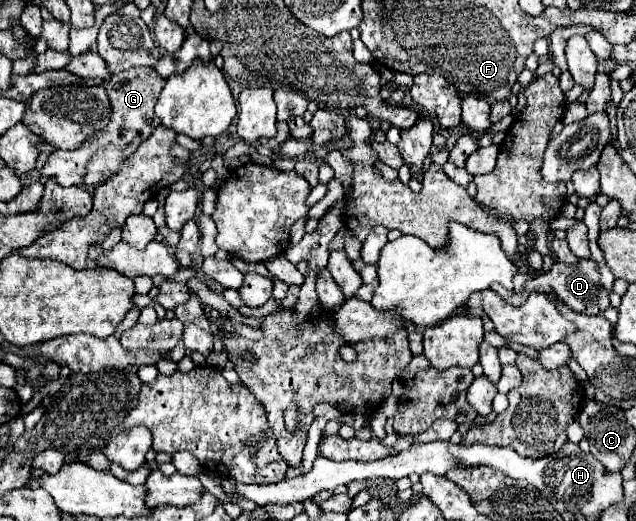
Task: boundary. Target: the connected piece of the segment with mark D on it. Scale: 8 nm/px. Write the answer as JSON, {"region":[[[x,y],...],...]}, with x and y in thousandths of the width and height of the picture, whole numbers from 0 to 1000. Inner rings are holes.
{"region":[[[912,499],[912,511],[893,511],[893,507],[884,507],[884,503],[874,503],[868,511],[868,518],[862,518],[858,526],[846,530],[846,534],[833,534],[824,549],[824,560],[821,564],[808,564],[802,557],[792,557],[789,549],[780,549],[774,545],[770,557],[777,557],[780,564],[786,564],[799,583],[805,587],[814,587],[821,583],[830,564],[836,557],[849,557],[849,560],[871,560],[893,591],[912,599],[912,603],[928,603],[928,607],[947,607],[953,591],[959,591],[959,576],[956,576],[956,560],[943,549],[943,522],[940,522],[940,511],[937,503],[931,499]]]}

